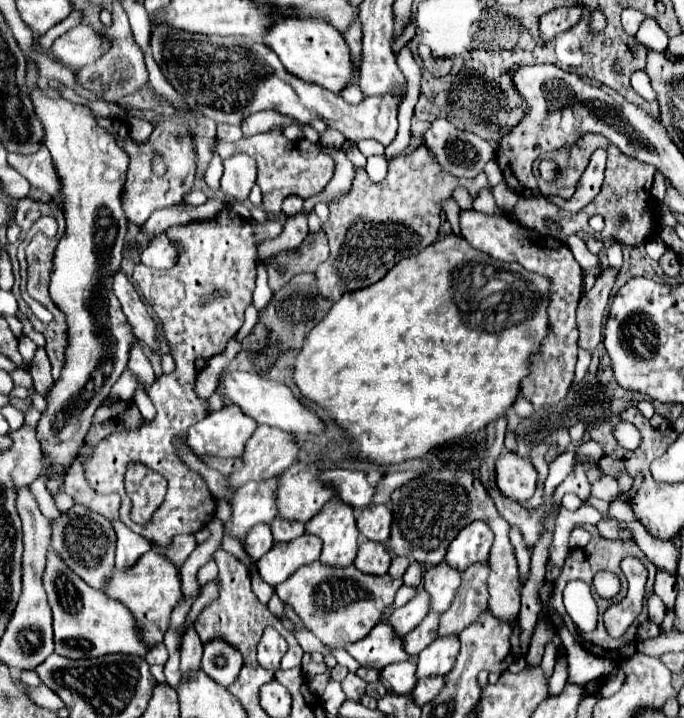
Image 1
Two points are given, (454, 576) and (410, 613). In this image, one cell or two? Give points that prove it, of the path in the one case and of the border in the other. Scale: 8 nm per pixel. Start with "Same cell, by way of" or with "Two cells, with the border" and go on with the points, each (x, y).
Two cells, with the border (422, 585), (424, 586), (424, 589), (426, 589), (426, 591), (430, 593), (431, 610)

